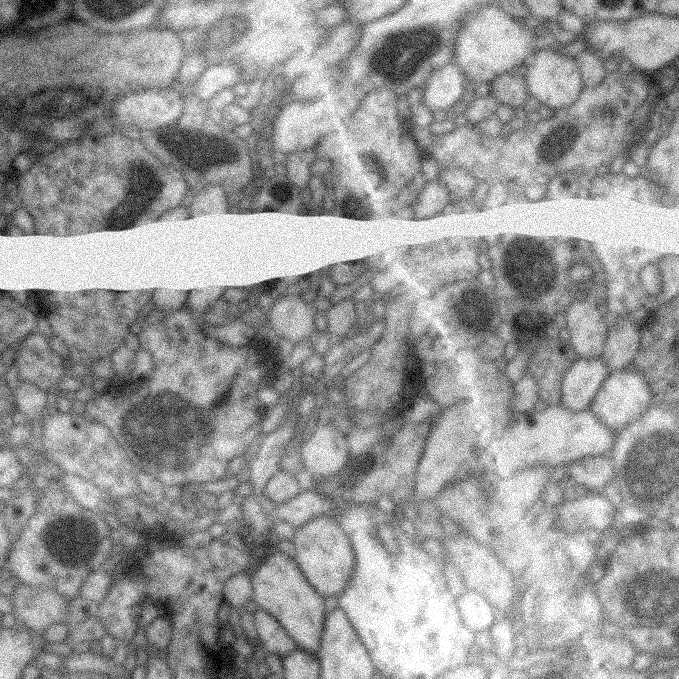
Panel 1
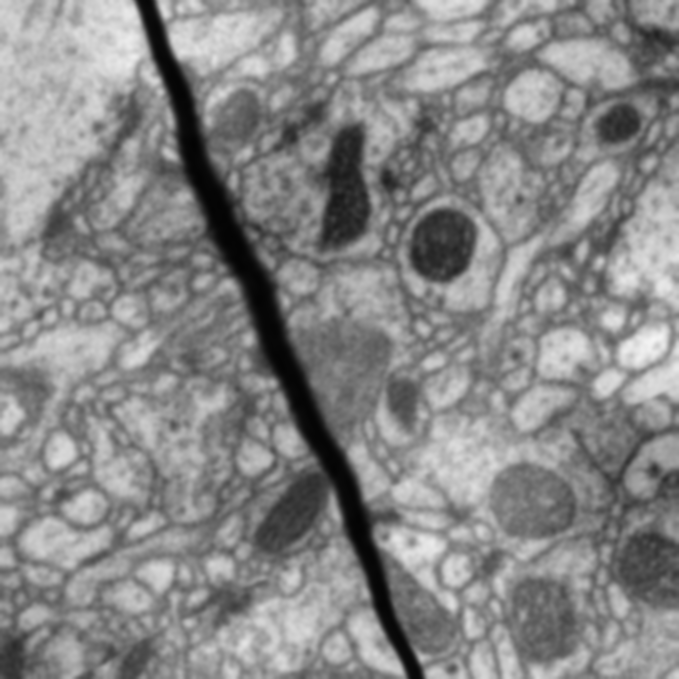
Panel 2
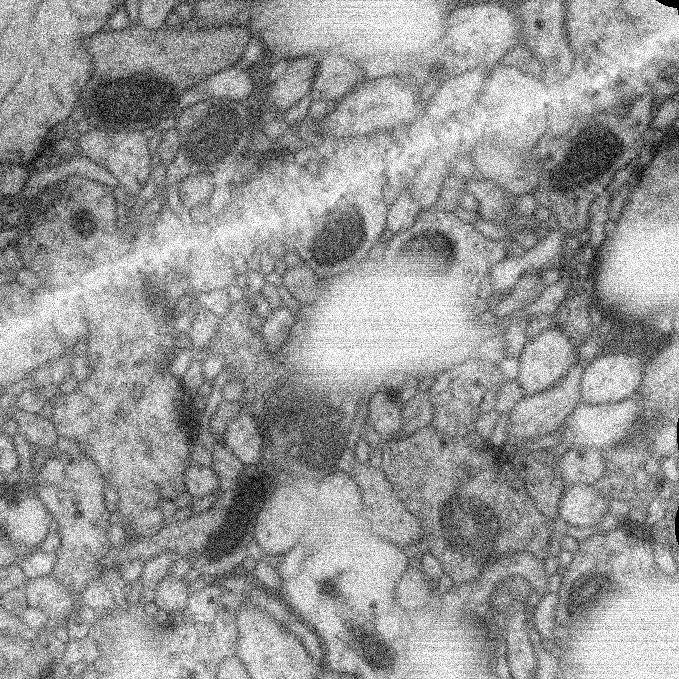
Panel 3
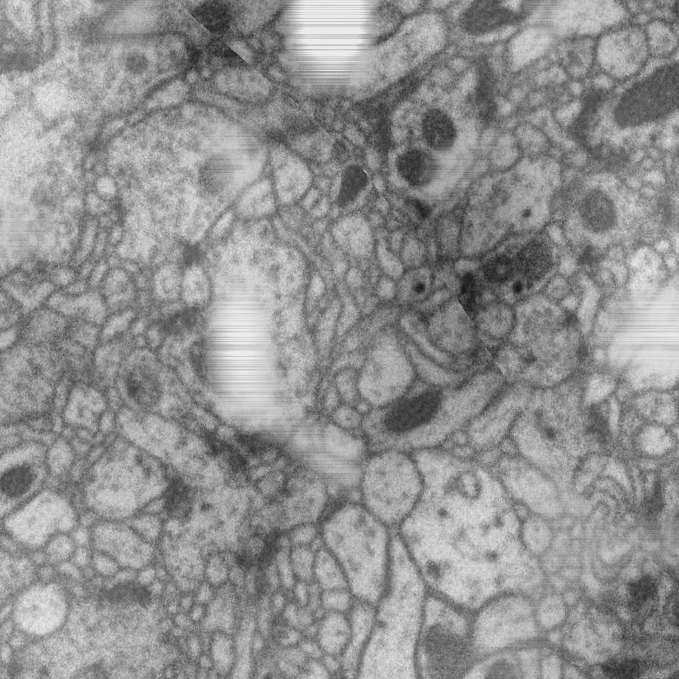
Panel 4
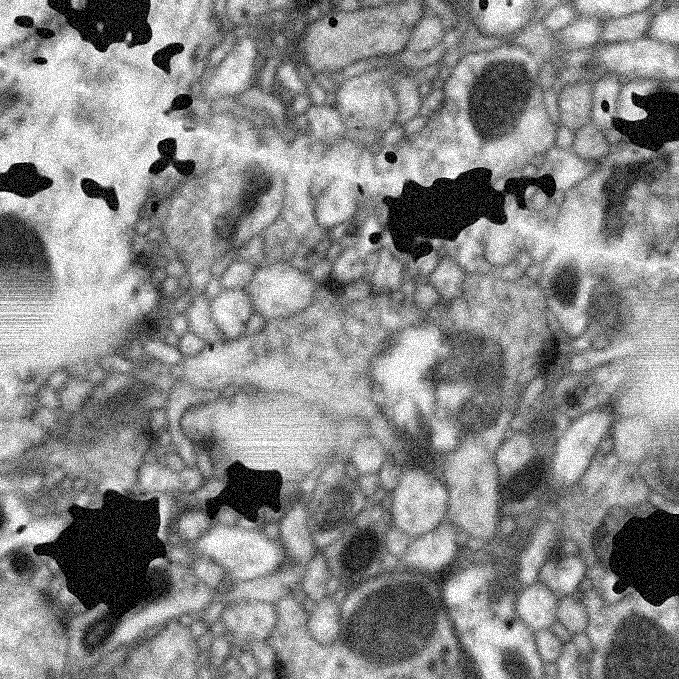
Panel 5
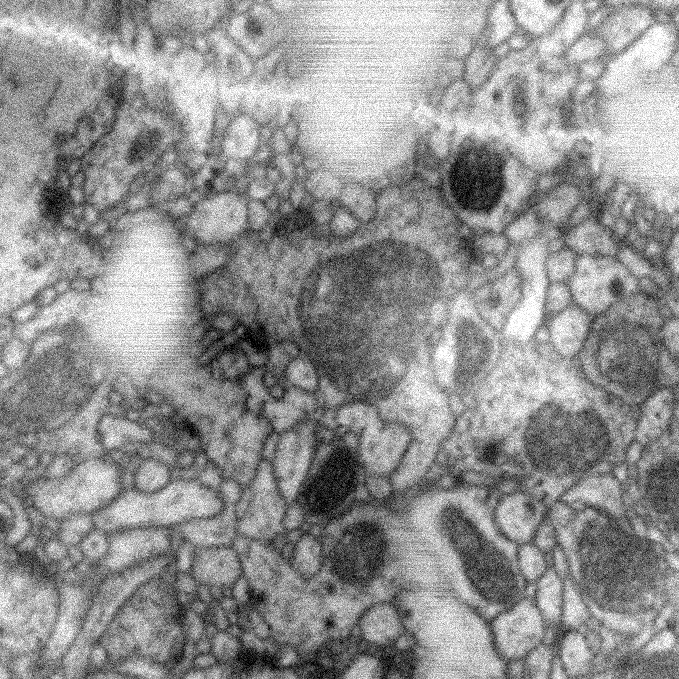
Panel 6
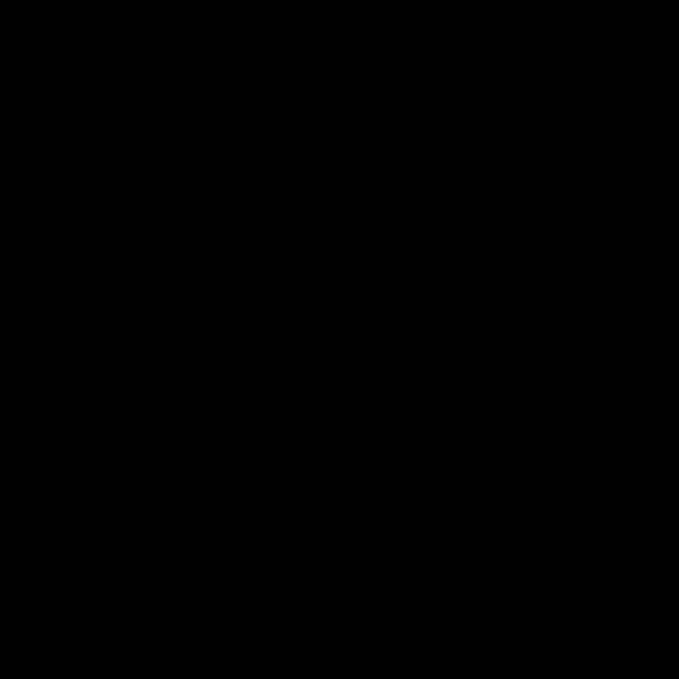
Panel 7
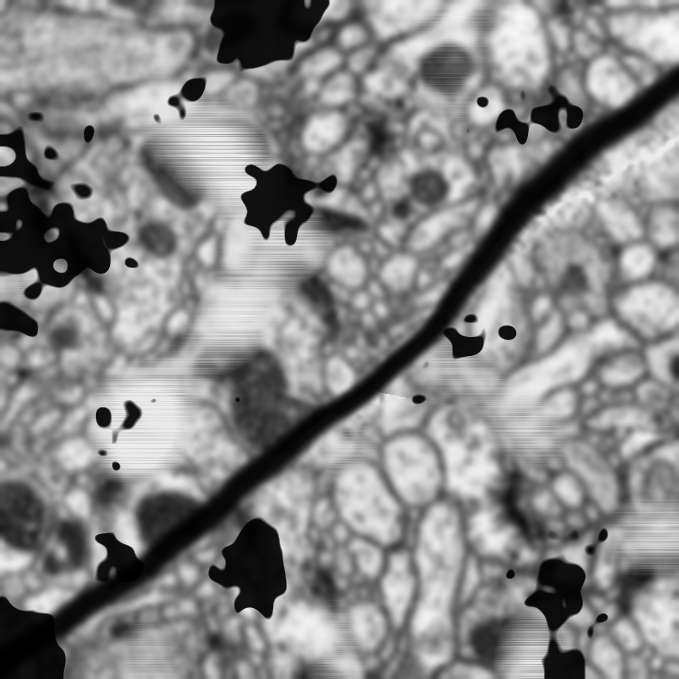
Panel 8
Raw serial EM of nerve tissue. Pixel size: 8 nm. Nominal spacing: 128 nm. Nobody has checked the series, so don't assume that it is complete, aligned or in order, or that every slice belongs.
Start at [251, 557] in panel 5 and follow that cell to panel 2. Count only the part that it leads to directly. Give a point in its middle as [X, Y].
[51, 540]

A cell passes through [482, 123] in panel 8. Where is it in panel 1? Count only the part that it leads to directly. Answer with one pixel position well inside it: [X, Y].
[441, 90]

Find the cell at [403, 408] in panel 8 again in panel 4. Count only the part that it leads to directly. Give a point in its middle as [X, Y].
[352, 446]

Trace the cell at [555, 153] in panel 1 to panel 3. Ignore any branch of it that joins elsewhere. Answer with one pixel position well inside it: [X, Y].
[575, 170]

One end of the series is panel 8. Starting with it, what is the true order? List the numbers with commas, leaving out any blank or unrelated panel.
8, 1, 4, 3, 2, 6, 5

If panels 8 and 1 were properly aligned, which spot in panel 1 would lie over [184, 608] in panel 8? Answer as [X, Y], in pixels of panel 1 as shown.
[91, 678]

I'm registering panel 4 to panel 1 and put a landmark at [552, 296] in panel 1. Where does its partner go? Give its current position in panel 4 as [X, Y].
[612, 238]

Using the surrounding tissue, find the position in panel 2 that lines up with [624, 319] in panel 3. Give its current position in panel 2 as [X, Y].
[642, 295]

